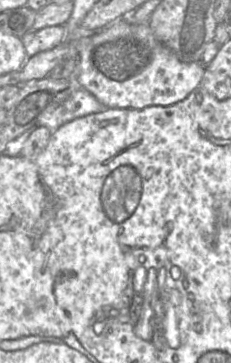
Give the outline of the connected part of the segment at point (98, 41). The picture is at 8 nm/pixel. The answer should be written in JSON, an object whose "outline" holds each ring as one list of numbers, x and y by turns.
{"outline":[[120,18,100,30,86,32,85,36,77,40,62,42,51,50,27,57,21,69,21,84,46,78,55,66,69,58,79,60,77,82,105,107,120,109,142,109,175,104,200,86,206,66,201,61,191,63,180,61,155,37,148,24,134,24,127,18]]}

